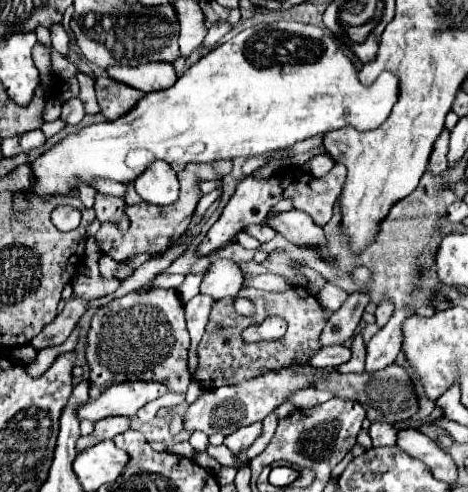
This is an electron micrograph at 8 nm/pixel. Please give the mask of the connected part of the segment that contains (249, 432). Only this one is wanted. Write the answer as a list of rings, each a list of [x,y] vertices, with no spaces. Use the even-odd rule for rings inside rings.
[[[255,422],[253,426],[245,426],[245,428],[241,428],[241,430],[233,432],[233,434],[229,434],[229,436],[225,438],[225,446],[227,446],[233,454],[237,454],[237,452],[241,452],[241,450],[247,450],[247,448],[261,436],[261,428],[263,428],[261,422]]]

